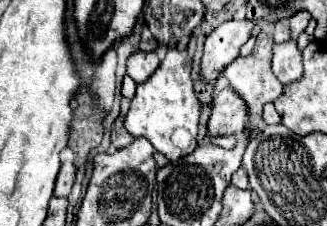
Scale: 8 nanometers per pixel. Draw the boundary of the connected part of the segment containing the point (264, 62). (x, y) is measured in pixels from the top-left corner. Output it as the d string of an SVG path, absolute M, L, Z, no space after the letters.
M260 31L258 37L256 37L256 45L254 45L254 51L256 55L248 55L248 57L238 57L234 59L226 69L224 69L224 77L230 81L232 89L234 91L240 91L240 97L244 101L248 101L248 109L250 109L250 127L252 129L260 129L262 125L262 105L268 103L268 101L276 101L282 93L284 93L284 87L280 81L276 81L276 77L272 75L272 69L270 69L270 61L272 61L272 47L274 47L274 39L272 35Z

